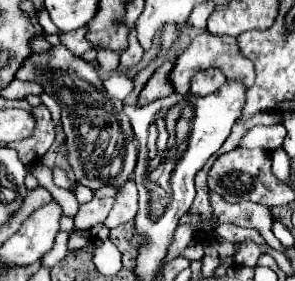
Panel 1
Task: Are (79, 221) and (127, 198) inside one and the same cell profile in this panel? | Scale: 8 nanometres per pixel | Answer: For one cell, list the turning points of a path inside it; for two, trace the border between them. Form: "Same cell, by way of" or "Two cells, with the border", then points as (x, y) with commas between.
Two cells, with the border (104, 224), (105, 219), (108, 217), (115, 203), (115, 198)

